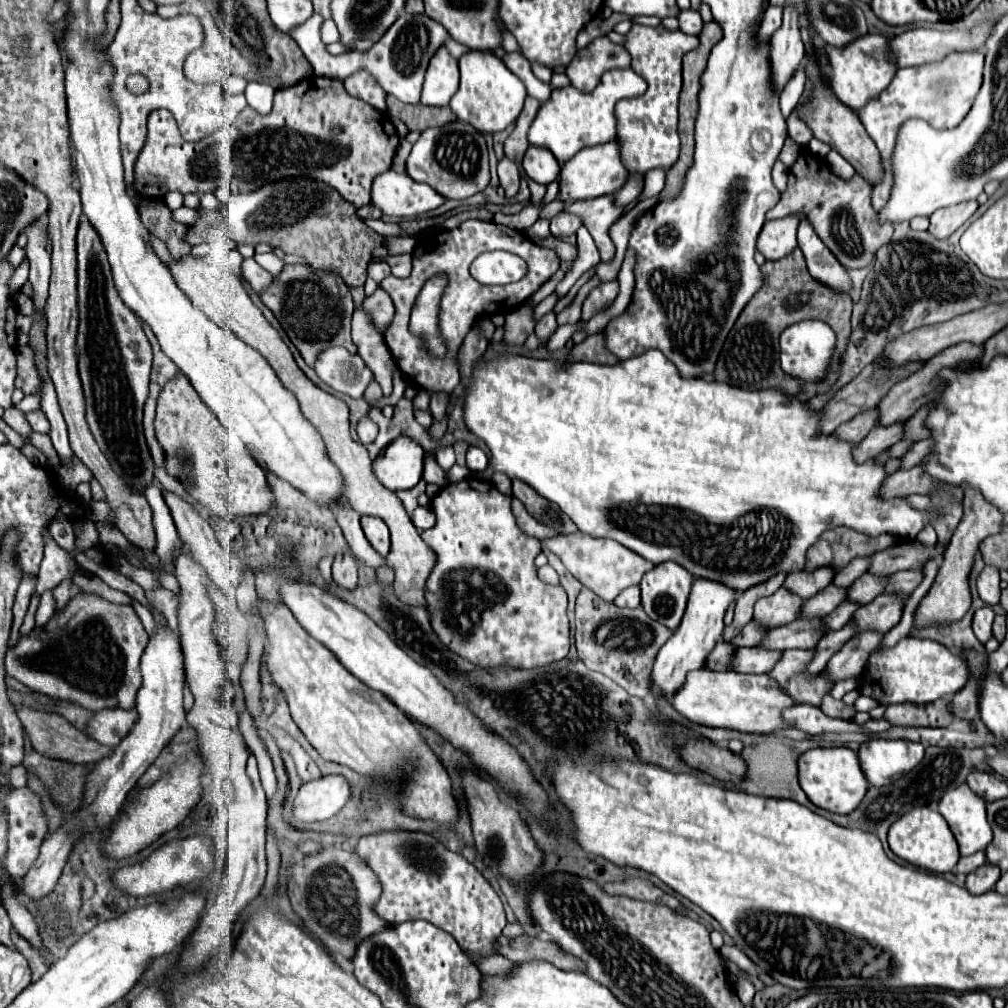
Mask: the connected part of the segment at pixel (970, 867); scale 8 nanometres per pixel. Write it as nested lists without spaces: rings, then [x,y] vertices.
[[[977,851],[977,853],[969,855],[969,857],[961,857],[955,869],[957,869],[959,873],[965,873],[965,875],[967,875],[967,873],[975,871],[977,867],[981,867],[985,861],[987,861],[987,859],[985,859],[985,853],[983,853],[983,851]]]

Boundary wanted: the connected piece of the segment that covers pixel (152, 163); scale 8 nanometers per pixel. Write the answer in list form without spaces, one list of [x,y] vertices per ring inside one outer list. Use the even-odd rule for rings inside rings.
[[[155,111],[149,117],[149,133],[147,133],[147,143],[135,163],[135,191],[143,199],[163,199],[169,191],[179,191],[179,193],[197,193],[203,195],[207,191],[215,191],[223,181],[229,181],[231,177],[231,167],[225,169],[225,151],[233,149],[233,141],[229,135],[215,133],[209,135],[201,141],[189,143],[181,137],[175,119],[169,111]],[[221,141],[221,167],[217,165],[217,155],[215,155],[215,145]],[[211,147],[213,147],[213,177],[211,175]]]

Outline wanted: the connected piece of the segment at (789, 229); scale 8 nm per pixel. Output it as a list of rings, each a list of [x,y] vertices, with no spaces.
[[[787,215],[783,219],[767,221],[763,225],[757,239],[757,249],[765,255],[765,259],[781,259],[797,247],[797,225],[797,215]]]

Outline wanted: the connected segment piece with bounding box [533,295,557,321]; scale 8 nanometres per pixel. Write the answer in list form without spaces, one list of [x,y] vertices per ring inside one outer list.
[[[549,295],[547,299],[543,299],[543,301],[533,309],[533,319],[539,321],[545,313],[549,313],[549,311],[555,307],[555,303],[557,303],[557,295]]]

